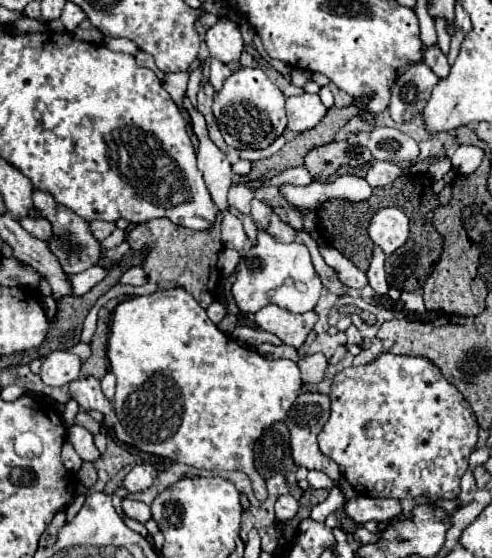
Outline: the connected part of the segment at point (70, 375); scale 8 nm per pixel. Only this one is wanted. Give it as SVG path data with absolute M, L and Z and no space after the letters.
M52 351L44 357L40 377L50 387L62 387L80 377L80 359L70 351Z

